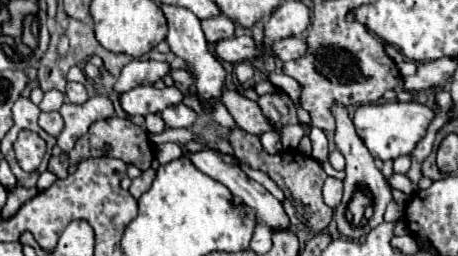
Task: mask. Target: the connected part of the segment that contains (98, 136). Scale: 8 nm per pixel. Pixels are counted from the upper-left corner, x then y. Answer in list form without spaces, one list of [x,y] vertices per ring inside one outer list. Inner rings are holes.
[[[106,118],[98,120],[90,128],[92,156],[110,156],[126,164],[134,164],[140,170],[148,170],[154,158],[146,132],[130,118]]]

